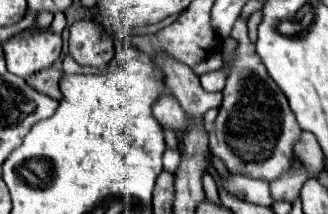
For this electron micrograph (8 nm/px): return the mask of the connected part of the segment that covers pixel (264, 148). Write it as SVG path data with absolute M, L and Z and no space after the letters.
M239 18L235 22L231 36L239 42L237 60L223 88L219 116L209 132L209 150L225 162L225 168L231 174L273 182L285 174L285 160L293 160L295 166L297 156L293 148L301 136L301 130L293 114L283 116L283 108L289 108L289 104L285 94L269 76L263 60L257 56L255 46L249 42L245 20Z

